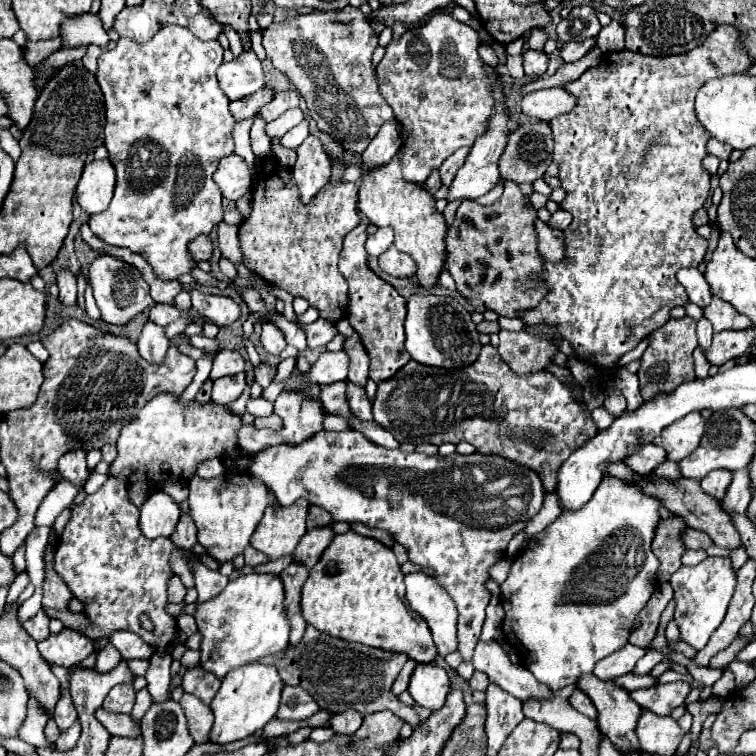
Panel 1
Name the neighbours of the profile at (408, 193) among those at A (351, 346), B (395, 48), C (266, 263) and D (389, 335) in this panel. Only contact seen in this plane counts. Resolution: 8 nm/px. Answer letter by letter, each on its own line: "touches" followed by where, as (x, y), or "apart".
A: apart
B: touches (403, 176)
C: touches (357, 186)
D: touches (366, 218)

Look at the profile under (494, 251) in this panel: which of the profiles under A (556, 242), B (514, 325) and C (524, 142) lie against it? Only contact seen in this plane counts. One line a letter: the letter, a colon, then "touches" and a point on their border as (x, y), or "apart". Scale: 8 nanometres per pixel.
A: touches (537, 242)
B: touches (508, 317)
C: touches (512, 181)

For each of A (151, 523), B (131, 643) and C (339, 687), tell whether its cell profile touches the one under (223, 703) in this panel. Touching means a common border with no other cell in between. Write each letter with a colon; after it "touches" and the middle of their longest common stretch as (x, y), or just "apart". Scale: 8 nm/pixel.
A: apart
B: apart
C: touches (276, 670)

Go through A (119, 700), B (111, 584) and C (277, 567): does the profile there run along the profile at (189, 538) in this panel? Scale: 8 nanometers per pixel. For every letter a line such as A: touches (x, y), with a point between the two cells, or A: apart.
A: apart
B: touches (172, 542)
C: apart

